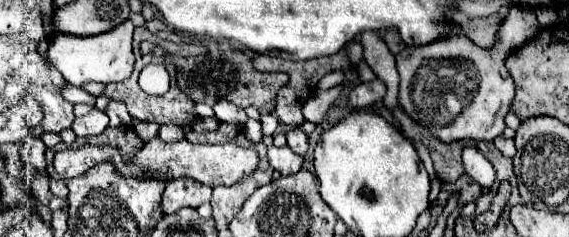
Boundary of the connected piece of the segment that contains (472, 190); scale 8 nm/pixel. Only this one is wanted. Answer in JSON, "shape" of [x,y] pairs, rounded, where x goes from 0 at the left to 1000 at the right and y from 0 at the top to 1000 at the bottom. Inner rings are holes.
{"shape":[[[812,734],[801,768],[780,768],[777,802],[787,819],[805,819],[805,878],[794,895],[794,911],[791,911],[794,928],[808,911],[808,886],[815,861],[833,852],[847,819],[847,793],[840,785],[840,768],[830,759],[822,734]]]}

